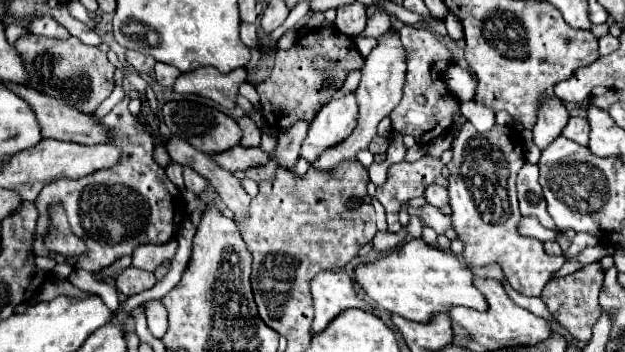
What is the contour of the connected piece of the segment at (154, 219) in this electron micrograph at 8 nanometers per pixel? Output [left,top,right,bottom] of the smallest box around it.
[33,97,187,273]

